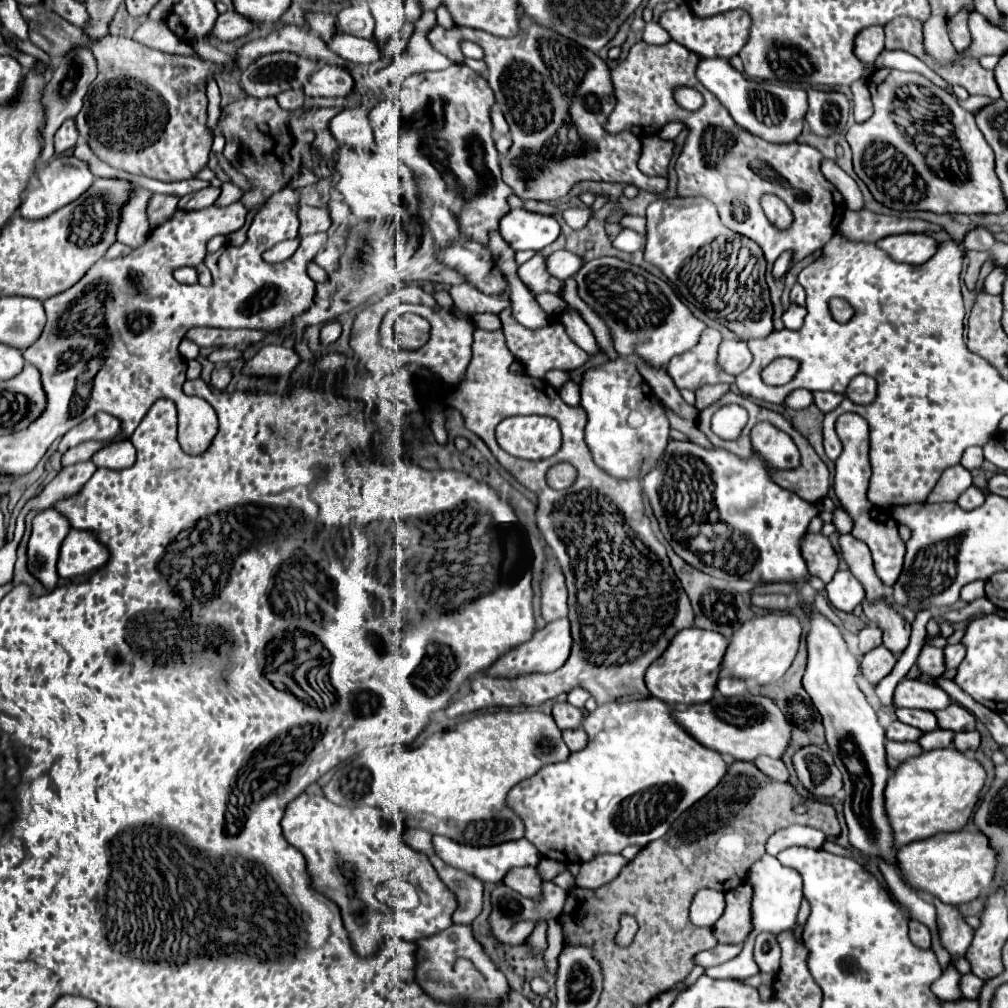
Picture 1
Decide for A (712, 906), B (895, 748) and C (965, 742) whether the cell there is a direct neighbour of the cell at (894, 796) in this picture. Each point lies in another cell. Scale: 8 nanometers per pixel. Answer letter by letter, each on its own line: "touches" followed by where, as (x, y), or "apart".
A: apart
B: touches (906, 760)
C: touches (962, 753)

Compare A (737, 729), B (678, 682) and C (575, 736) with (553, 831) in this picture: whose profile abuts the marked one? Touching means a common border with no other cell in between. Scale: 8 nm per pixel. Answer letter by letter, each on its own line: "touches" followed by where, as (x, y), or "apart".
A: touches (693, 737)
B: touches (662, 701)
C: touches (587, 740)

